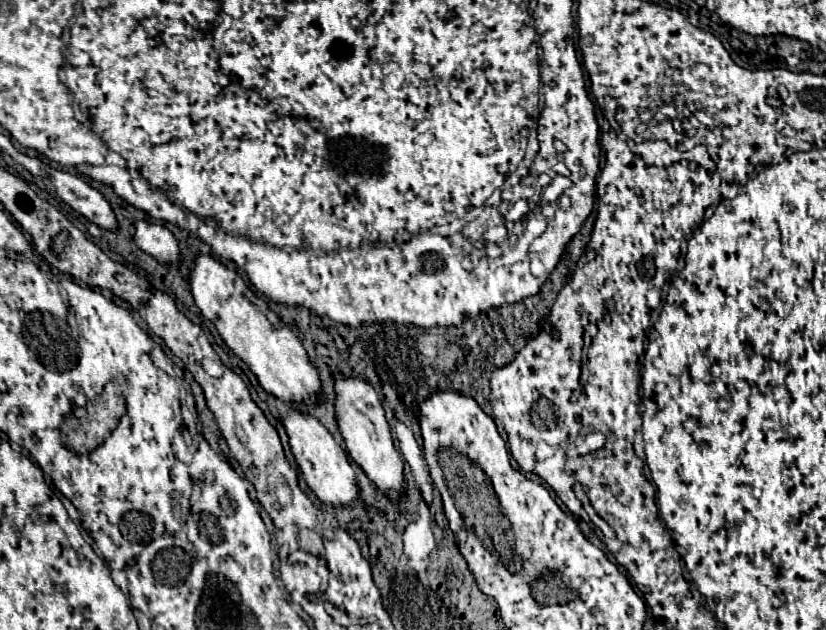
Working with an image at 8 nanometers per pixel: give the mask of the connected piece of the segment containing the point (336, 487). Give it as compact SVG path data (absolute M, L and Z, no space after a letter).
M289 412L283 420L285 432L289 436L291 452L297 460L297 466L307 482L307 486L317 494L317 498L327 506L347 506L359 498L359 486L355 480L355 470L349 464L343 448L333 440L329 430L313 416L301 412Z

